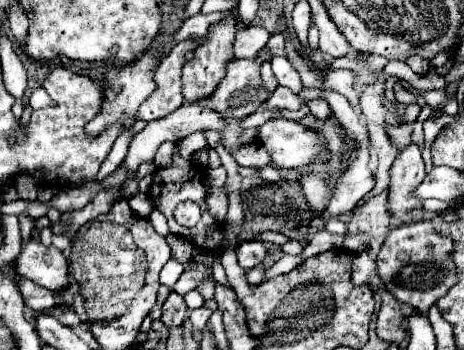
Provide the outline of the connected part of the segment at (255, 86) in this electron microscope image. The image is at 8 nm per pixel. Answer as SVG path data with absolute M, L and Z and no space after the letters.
M261 50L257 60L237 60L235 58L235 60L227 62L227 70L225 70L225 76L219 82L219 86L213 90L211 96L199 100L197 104L211 108L215 112L221 112L221 116L225 116L225 118L245 118L245 116L253 114L257 110L257 106L269 98L269 92L261 86L261 76L259 76L259 66L263 60L271 60L271 54L267 50Z

